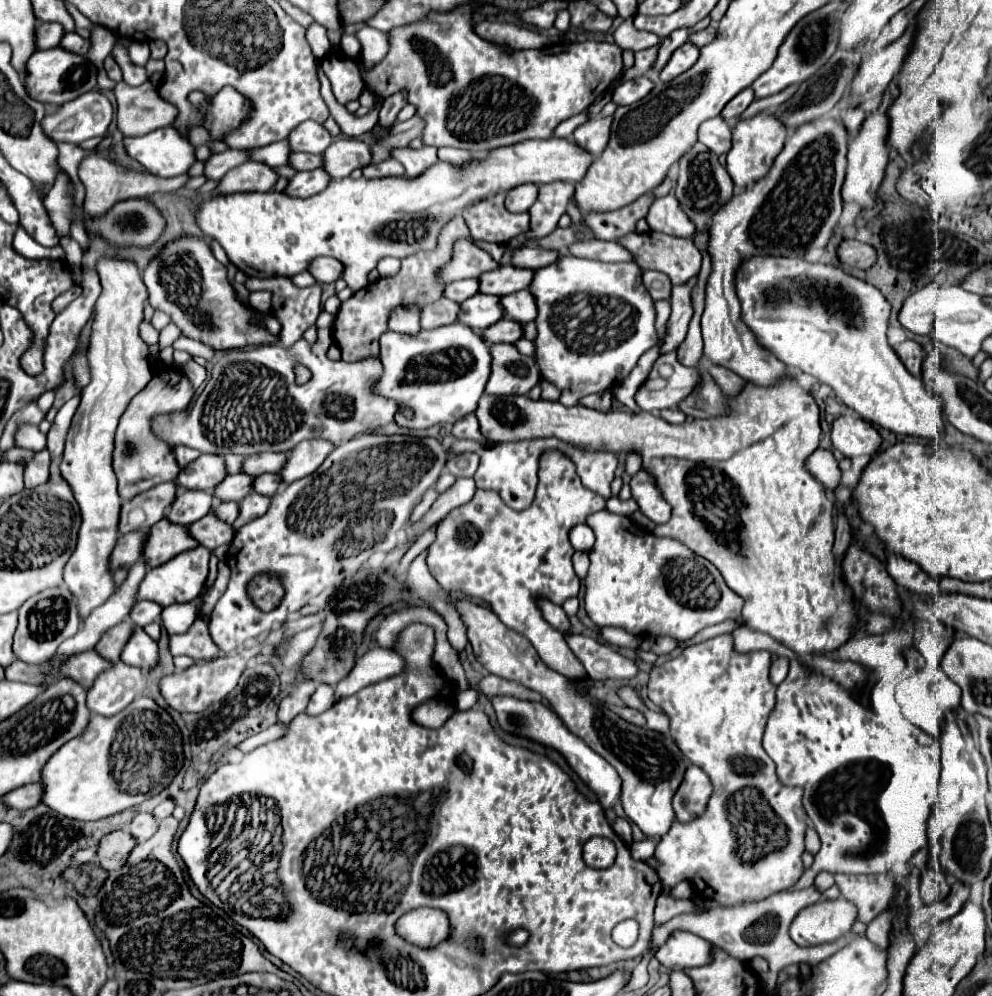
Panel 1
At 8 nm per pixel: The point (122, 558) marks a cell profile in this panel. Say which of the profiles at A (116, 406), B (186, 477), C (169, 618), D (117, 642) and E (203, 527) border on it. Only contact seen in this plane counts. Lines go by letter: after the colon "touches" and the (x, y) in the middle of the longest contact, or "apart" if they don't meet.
A: touches (111, 553)
B: apart
C: apart
D: apart
E: apart

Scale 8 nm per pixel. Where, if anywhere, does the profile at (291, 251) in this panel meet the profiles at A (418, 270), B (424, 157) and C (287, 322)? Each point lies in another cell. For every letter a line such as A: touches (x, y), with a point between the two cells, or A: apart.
A: touches (436, 238)
B: touches (421, 173)
C: touches (269, 277)

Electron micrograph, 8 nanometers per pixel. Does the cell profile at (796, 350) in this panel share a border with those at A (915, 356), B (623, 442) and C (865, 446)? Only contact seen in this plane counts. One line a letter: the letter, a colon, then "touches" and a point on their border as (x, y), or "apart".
A: touches (903, 364)
B: touches (802, 387)
C: touches (862, 418)

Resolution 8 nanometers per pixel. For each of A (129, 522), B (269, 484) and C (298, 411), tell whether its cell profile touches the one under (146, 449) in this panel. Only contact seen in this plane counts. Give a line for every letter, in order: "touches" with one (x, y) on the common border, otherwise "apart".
A: touches (149, 489)
B: apart
C: touches (164, 415)

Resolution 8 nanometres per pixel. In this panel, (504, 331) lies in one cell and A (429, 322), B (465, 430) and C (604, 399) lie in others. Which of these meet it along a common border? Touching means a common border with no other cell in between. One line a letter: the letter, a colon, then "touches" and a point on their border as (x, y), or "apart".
A: apart
B: apart
C: apart

